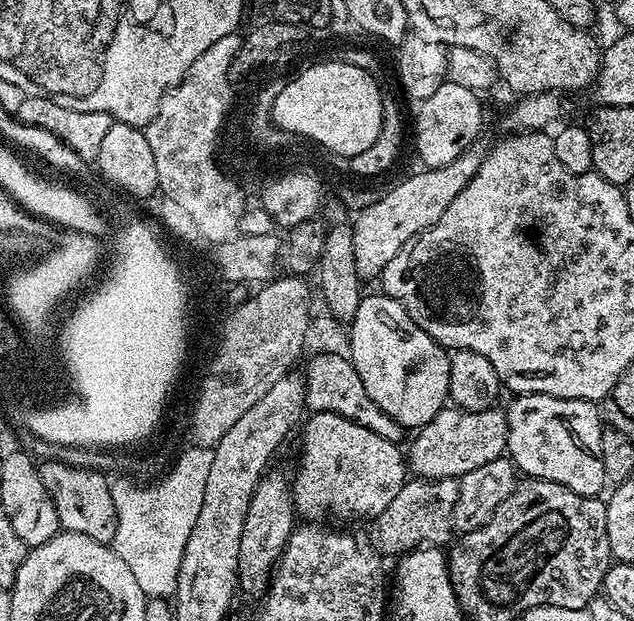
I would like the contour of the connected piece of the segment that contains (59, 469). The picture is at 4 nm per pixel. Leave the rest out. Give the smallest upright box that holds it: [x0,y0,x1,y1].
[39,459,118,544]

